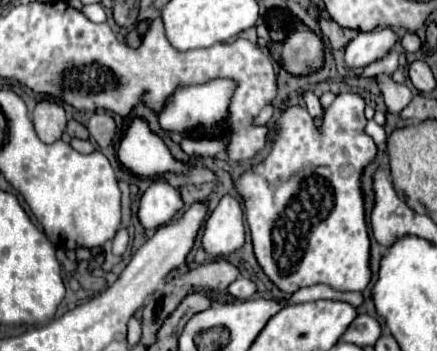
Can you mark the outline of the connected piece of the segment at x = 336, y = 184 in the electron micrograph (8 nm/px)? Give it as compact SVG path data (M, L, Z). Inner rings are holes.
M341 92L329 106L323 126L315 128L313 118L305 108L287 106L277 120L277 128L269 136L273 148L269 150L269 156L261 162L261 174L245 172L241 180L235 182L245 204L245 216L253 236L255 258L267 278L287 294L315 284L327 284L341 292L361 292L371 280L369 234L365 228L367 224L359 176L361 170L375 158L377 146L363 132L367 124L363 110L365 102L361 96L357 96L355 92Z

